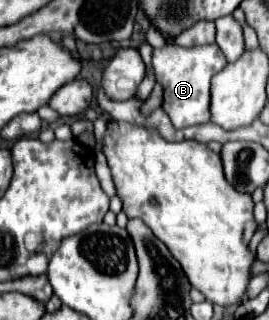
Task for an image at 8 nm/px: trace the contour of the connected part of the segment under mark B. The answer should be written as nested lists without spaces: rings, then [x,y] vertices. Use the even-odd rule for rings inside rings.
[[[167,42],[165,46],[153,50],[153,68],[157,82],[163,86],[161,108],[171,118],[175,128],[209,122],[209,82],[225,64],[227,60],[217,44],[205,44],[205,48],[177,48],[177,44]]]

